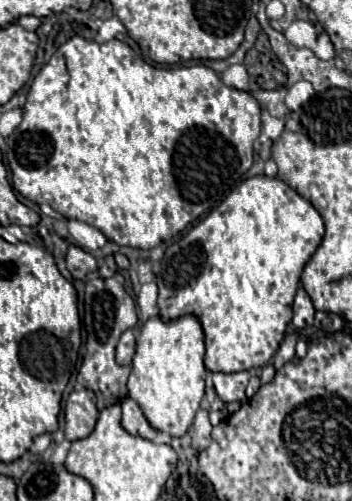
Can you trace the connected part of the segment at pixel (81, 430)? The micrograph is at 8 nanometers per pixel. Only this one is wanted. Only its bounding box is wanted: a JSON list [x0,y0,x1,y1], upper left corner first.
[65,389,99,441]

